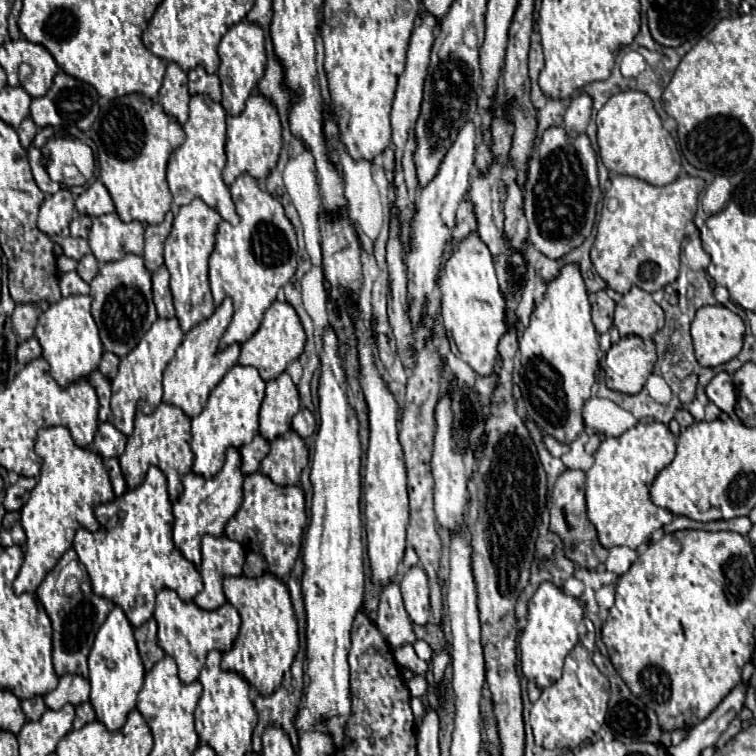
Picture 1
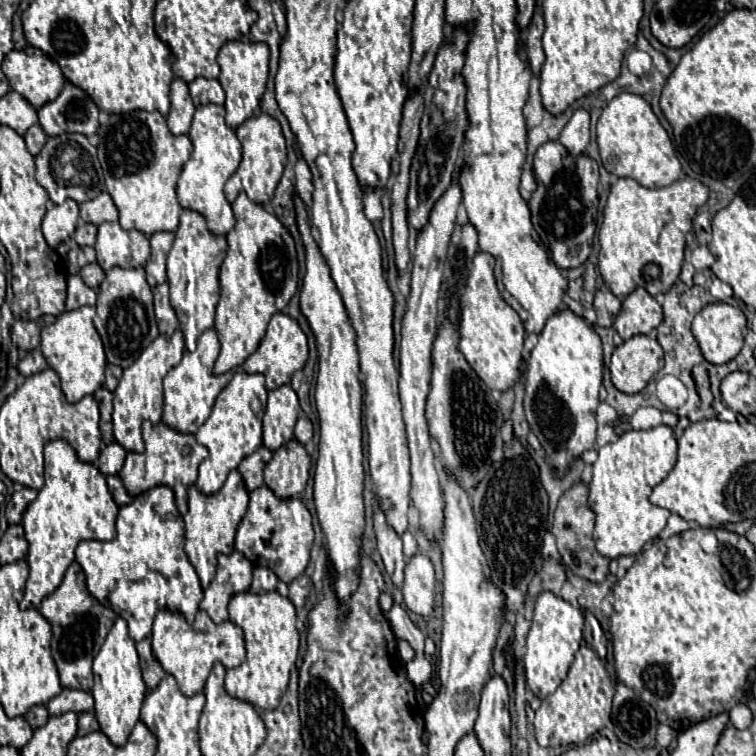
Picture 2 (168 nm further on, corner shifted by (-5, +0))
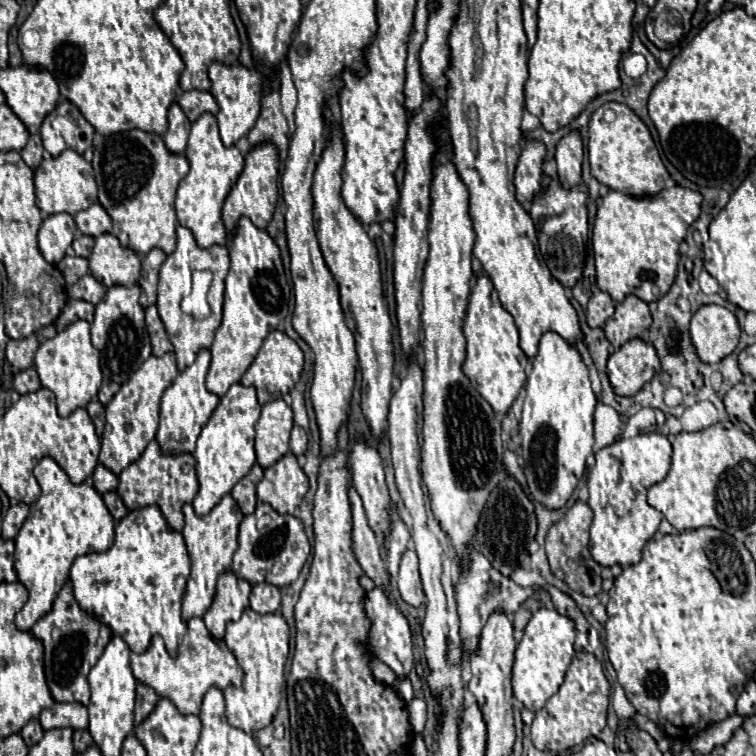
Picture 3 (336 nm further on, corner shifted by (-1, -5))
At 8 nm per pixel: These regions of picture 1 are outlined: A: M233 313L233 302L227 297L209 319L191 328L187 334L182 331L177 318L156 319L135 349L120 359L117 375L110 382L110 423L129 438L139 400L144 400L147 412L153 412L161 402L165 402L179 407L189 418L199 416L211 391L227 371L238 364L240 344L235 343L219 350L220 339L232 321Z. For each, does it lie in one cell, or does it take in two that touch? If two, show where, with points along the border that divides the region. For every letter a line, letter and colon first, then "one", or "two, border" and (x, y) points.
A: two, border (185, 333), (175, 350), (174, 357), (162, 371), (162, 401)

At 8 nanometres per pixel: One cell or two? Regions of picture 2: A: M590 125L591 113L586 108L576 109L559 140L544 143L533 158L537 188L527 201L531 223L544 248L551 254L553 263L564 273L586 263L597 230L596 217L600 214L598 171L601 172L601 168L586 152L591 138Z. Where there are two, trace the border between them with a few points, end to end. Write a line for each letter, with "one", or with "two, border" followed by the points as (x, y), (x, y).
A: two, border (558, 140), (573, 154), (585, 151)

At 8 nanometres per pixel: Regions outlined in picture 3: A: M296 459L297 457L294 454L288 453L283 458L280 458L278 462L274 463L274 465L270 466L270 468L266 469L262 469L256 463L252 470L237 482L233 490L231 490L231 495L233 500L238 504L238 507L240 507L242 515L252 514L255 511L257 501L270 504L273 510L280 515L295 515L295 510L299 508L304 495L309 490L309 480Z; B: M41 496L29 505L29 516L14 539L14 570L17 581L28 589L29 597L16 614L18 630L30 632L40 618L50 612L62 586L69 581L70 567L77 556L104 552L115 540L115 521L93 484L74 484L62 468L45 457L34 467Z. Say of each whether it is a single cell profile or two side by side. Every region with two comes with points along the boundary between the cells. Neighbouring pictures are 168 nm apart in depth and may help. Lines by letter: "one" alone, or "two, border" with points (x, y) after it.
A: two, border (264, 469), (262, 477), (256, 484), (256, 497), (258, 500)
B: one

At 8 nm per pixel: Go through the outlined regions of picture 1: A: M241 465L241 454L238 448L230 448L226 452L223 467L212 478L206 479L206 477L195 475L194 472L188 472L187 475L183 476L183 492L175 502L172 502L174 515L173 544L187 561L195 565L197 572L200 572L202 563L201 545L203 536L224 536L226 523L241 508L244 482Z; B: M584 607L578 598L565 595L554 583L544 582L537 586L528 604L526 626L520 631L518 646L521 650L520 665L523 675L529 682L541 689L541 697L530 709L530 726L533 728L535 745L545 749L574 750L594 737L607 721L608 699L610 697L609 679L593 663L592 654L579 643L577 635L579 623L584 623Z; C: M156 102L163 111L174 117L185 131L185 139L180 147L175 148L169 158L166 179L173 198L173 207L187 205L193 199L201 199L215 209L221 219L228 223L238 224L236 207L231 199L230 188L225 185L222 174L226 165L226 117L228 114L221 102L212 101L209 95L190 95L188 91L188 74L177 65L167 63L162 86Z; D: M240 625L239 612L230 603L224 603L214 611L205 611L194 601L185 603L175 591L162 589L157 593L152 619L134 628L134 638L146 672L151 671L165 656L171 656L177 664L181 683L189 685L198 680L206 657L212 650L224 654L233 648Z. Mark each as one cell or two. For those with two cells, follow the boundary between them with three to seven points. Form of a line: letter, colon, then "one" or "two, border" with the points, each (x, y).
A: one
B: two, border (578, 643), (564, 657), (561, 675), (558, 679), (541, 690)
C: two, border (192, 95), (188, 103), (187, 120), (181, 125)
D: two, border (152, 618), (156, 624), (156, 643), (166, 655)

